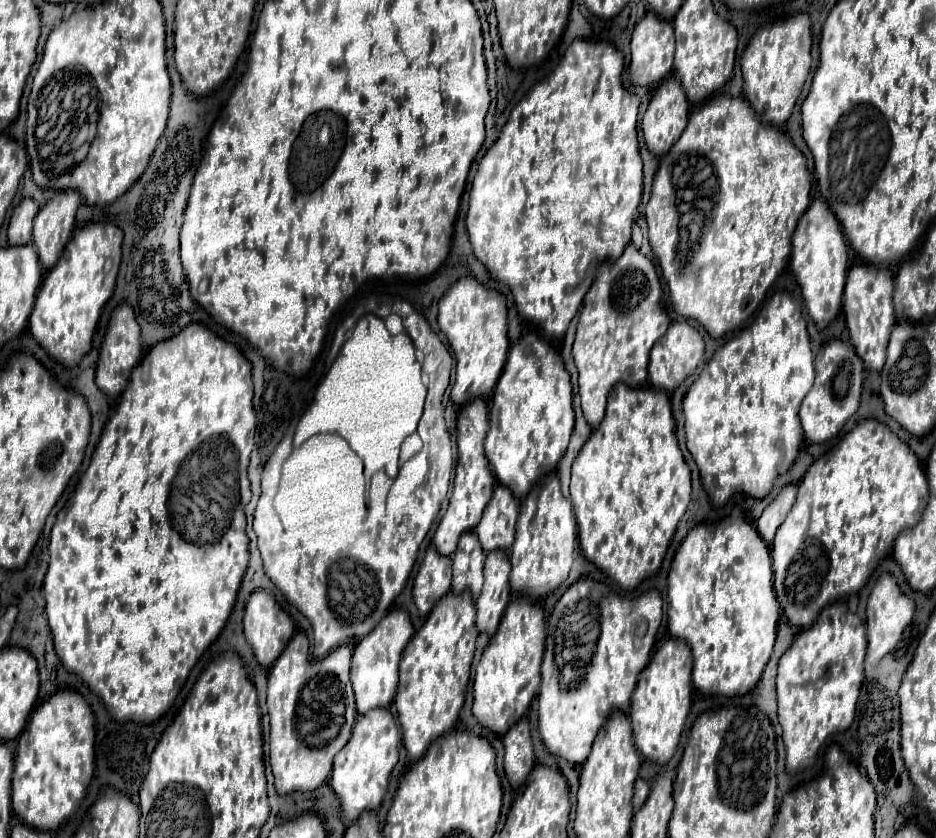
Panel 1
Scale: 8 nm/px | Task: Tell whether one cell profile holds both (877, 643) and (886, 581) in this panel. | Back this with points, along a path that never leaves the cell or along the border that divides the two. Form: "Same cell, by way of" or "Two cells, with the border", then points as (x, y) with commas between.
Same cell, by way of (874, 637), (887, 613)

